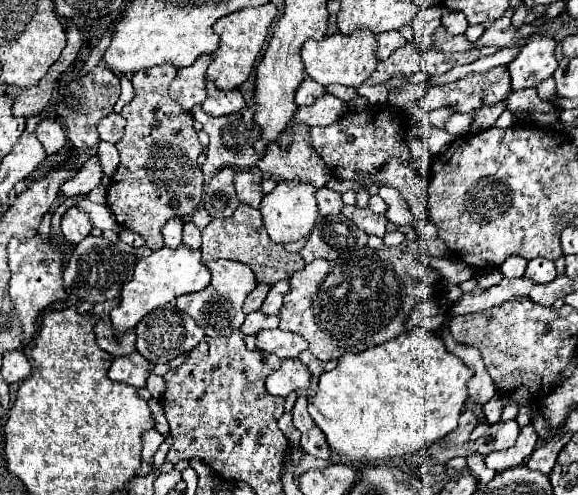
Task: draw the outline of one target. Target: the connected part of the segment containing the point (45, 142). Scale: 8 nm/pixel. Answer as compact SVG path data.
M53 119L41 121L41 123L35 127L35 137L41 141L41 145L45 147L45 153L47 153L47 155L59 151L59 149L65 145L65 141L67 141L63 127L61 127L57 121L53 121Z

